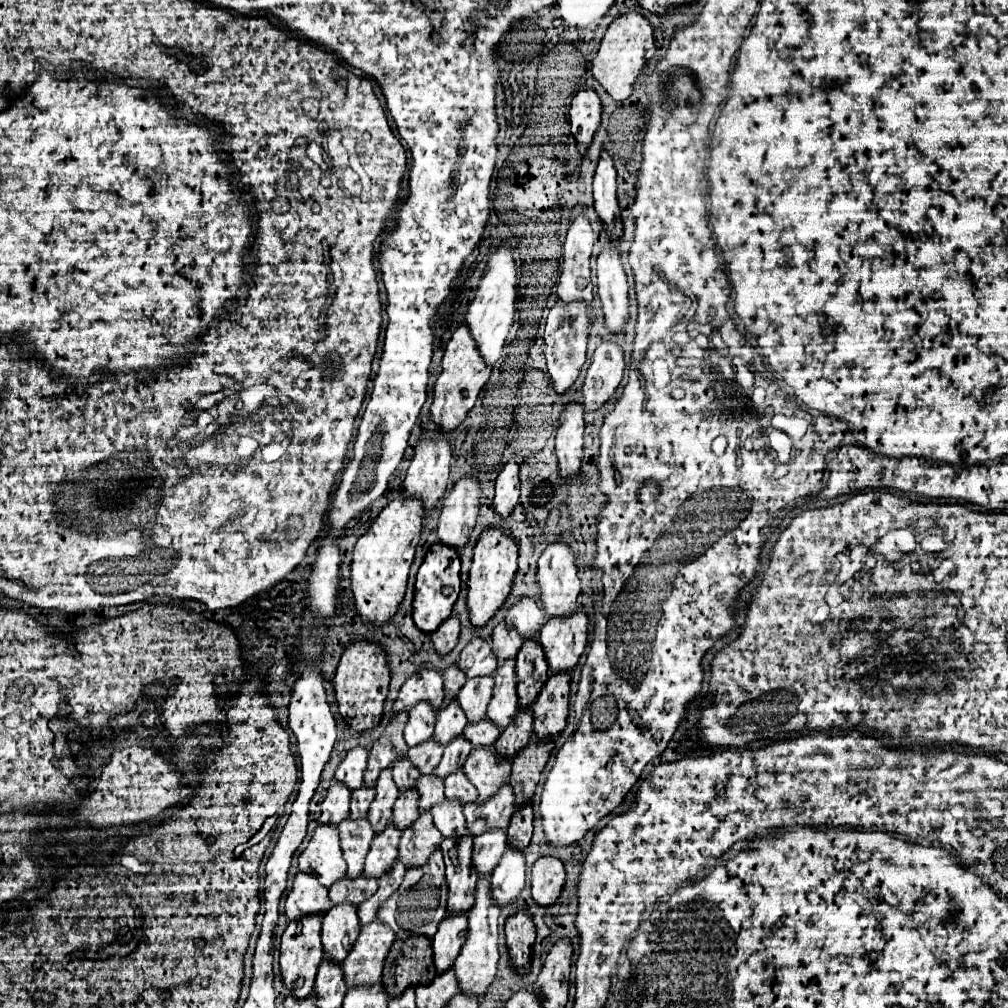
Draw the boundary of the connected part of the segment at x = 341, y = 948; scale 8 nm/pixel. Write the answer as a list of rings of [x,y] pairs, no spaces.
[[[349,902],[335,904],[323,916],[321,938],[323,938],[325,954],[335,962],[343,962],[345,954],[349,954],[353,942],[357,940],[359,928],[361,928],[361,922],[357,916],[357,906]]]

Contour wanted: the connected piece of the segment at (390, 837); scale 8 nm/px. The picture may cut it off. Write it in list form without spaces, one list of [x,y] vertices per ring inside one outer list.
[[[387,824],[385,830],[381,830],[373,838],[371,850],[365,858],[365,870],[363,870],[367,876],[379,878],[381,874],[385,874],[385,870],[391,870],[391,866],[397,858],[399,838],[401,838],[401,830],[393,824]]]

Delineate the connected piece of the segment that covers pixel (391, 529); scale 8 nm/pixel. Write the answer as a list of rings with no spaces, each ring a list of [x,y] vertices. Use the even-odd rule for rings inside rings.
[[[401,492],[381,510],[367,532],[357,540],[351,562],[351,590],[357,612],[363,620],[383,624],[397,612],[397,606],[405,596],[409,568],[421,536],[423,514],[425,508],[421,498],[403,498]]]

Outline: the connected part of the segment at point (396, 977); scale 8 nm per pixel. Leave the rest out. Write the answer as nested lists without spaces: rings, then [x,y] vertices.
[[[423,934],[397,938],[383,968],[383,984],[389,996],[401,994],[405,986],[417,986],[417,982],[429,982],[437,974],[433,964],[431,940]]]

